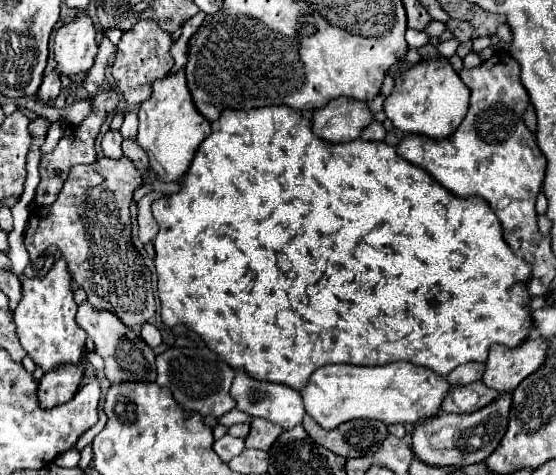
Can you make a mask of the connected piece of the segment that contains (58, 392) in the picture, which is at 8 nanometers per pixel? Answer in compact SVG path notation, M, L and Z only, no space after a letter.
M83 360L79 366L77 364L59 364L57 368L45 372L45 376L39 382L39 404L43 408L55 408L59 404L69 402L75 396L75 392L79 390L83 376L85 376L85 362Z

